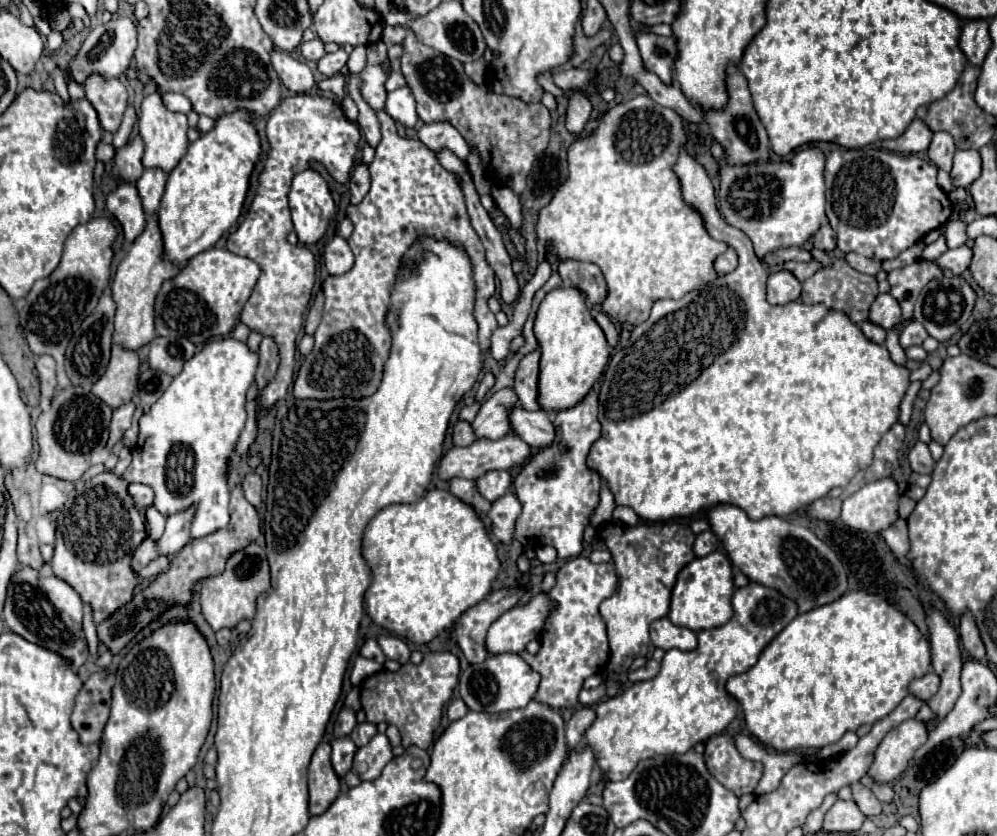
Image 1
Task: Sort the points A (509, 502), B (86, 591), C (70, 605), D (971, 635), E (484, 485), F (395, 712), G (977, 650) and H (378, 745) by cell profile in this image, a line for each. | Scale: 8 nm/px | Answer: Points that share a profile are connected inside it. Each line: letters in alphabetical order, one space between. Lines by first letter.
A
B
C
D G
E
F
H

